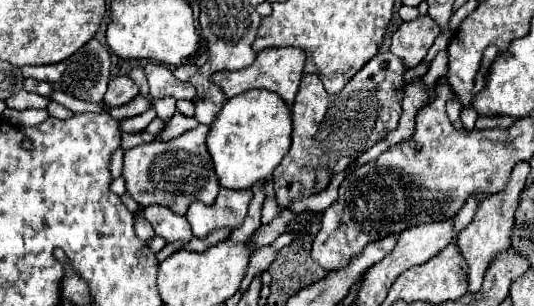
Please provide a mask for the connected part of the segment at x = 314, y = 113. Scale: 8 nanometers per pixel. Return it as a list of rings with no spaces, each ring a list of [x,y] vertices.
[[[380,52],[370,58],[368,64],[338,94],[328,94],[318,76],[302,76],[300,92],[292,106],[292,146],[272,176],[280,210],[290,208],[294,200],[314,196],[316,168],[328,168],[330,176],[336,176],[342,172],[342,168],[358,160],[366,148],[378,144],[382,136],[390,134],[398,126],[406,70],[408,68],[402,64],[402,60],[398,60],[398,56],[392,52]]]

